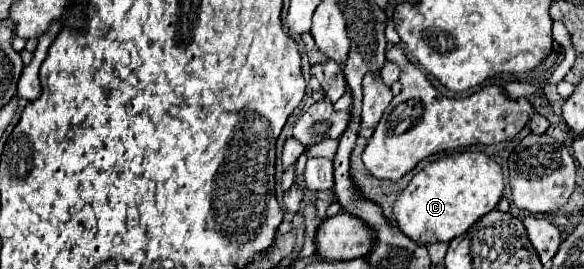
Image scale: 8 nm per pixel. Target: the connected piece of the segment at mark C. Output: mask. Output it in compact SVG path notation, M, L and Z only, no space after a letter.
M477 150L453 152L427 164L413 176L411 184L397 198L393 214L401 232L411 240L423 244L451 242L499 204L503 198L503 188L505 176L493 158Z

